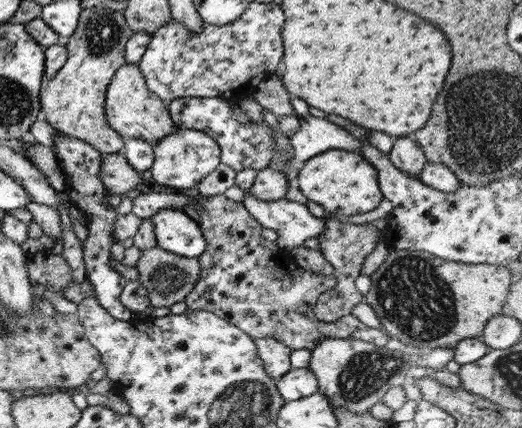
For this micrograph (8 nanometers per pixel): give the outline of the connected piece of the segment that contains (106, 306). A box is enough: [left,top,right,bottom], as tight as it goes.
[52,135,133,321]

